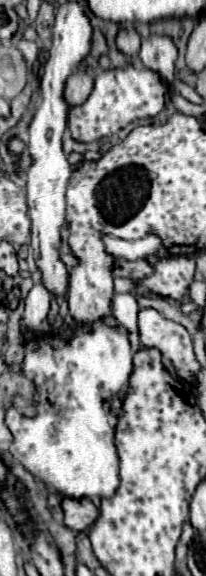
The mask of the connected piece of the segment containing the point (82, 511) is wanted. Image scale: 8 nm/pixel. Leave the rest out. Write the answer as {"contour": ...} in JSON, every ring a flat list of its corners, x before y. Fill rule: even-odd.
{"contour":[[62,497,62,511,64,525,68,525,74,531,88,531,98,517,98,509,86,497,84,501,72,501,72,497]]}

